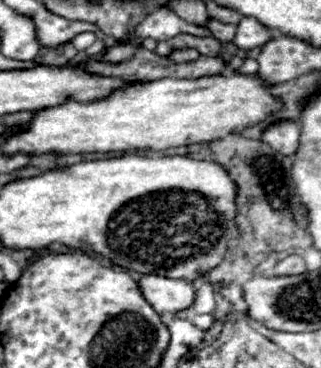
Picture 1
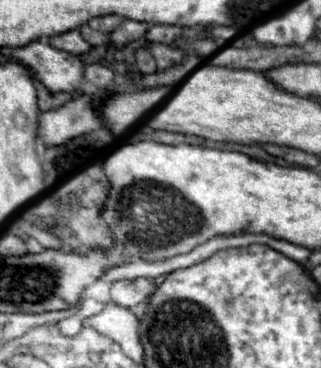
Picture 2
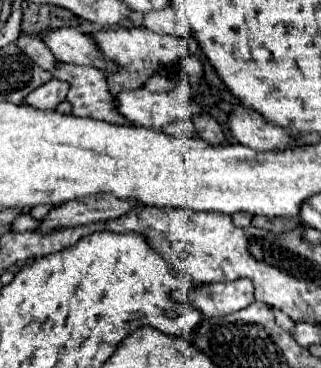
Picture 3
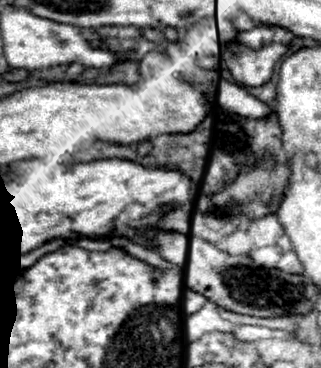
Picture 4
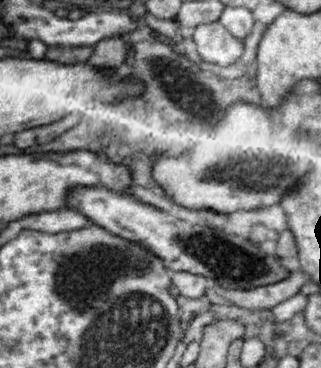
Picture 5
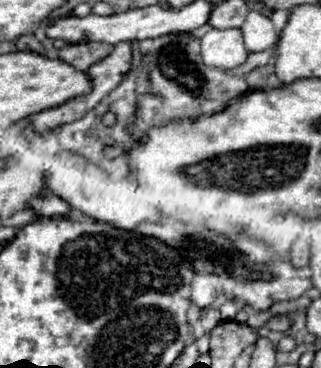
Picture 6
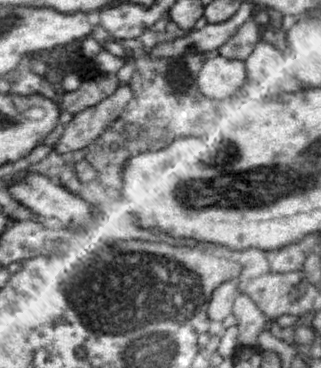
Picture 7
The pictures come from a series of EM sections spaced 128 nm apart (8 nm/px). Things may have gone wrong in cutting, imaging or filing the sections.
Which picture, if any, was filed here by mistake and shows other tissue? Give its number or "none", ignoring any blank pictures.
3

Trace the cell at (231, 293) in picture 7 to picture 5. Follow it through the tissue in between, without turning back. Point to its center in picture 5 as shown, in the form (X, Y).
(190, 286)

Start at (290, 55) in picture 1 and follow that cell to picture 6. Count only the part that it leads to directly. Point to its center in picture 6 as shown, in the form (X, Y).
(222, 49)

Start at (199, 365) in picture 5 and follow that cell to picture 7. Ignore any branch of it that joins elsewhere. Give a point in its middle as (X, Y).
(247, 360)

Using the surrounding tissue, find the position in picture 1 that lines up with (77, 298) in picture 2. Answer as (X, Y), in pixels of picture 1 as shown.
(236, 308)

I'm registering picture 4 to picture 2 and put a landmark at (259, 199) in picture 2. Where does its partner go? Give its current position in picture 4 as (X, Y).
(70, 206)

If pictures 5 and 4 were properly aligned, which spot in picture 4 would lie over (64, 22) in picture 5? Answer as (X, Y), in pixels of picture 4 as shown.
(102, 49)

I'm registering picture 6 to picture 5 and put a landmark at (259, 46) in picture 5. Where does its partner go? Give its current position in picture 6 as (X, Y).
(276, 50)

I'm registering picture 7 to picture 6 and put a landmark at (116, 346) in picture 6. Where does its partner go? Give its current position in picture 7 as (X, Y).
(132, 364)

